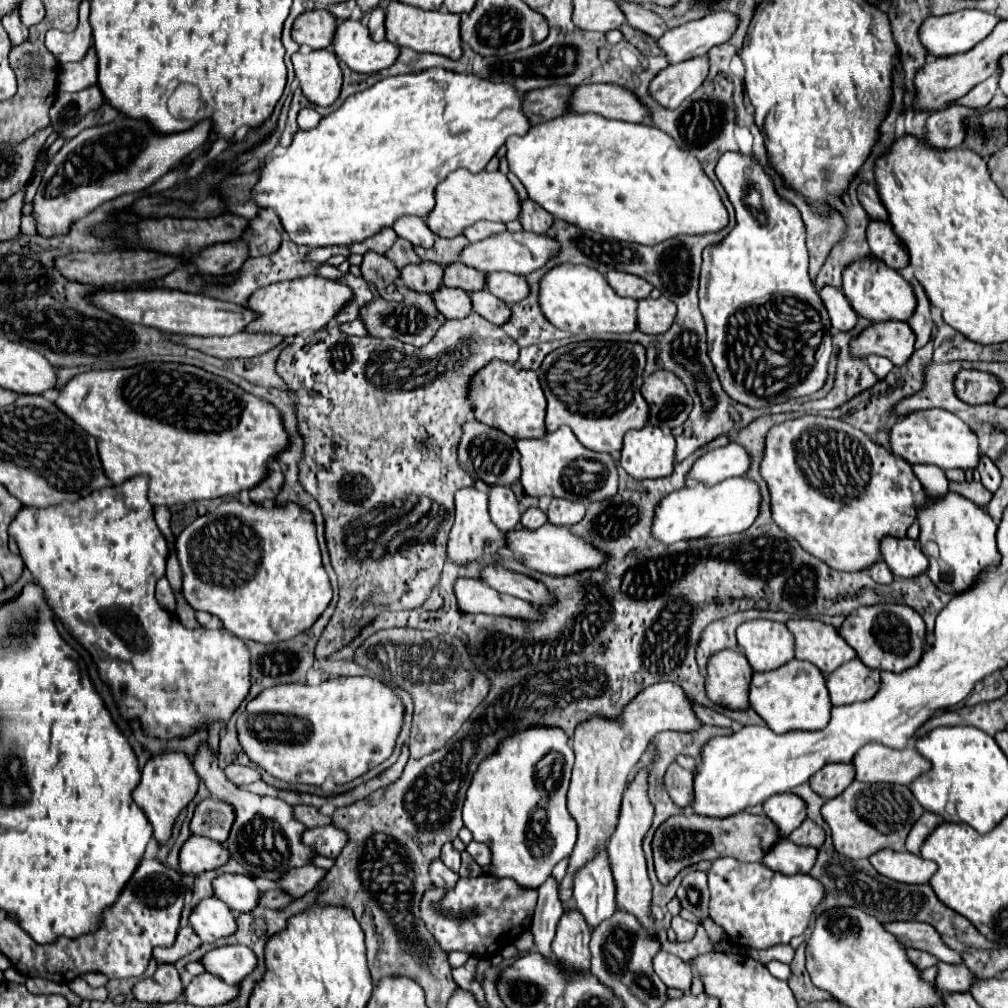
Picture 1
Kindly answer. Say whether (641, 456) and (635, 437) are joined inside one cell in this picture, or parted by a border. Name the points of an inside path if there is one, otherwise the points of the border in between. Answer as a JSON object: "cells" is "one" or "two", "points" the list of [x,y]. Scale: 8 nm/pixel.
{"cells":"one","points":[[643,454],[638,445]]}

